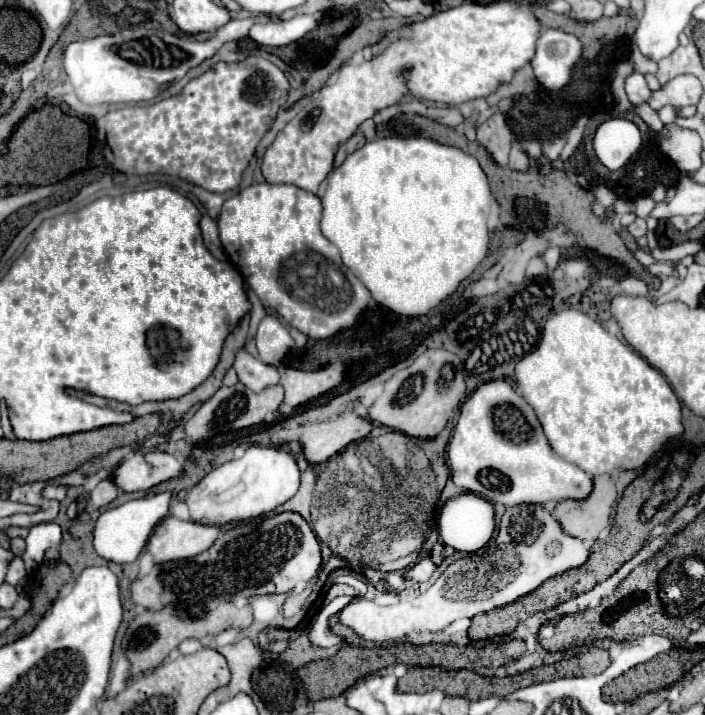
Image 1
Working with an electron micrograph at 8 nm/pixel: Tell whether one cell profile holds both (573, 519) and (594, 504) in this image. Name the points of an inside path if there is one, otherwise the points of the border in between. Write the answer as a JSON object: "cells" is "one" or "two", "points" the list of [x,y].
{"cells":"one","points":[[584,516]]}

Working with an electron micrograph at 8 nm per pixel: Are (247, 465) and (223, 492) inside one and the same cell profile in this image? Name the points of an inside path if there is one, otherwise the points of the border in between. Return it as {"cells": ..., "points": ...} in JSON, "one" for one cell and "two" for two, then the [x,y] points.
{"cells":"one","points":[[232,477]]}

